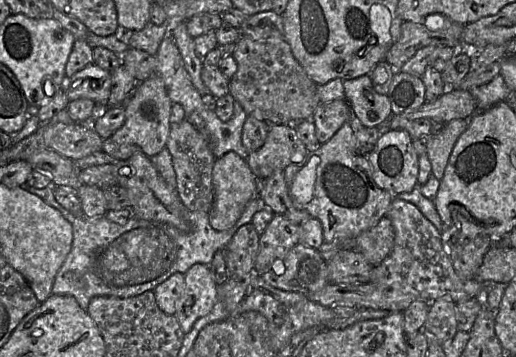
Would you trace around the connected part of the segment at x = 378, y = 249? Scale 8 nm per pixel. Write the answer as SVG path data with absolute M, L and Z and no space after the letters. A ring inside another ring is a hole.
M384 216L378 224L355 239L355 250L361 253L373 267L379 265L392 251L394 229L390 219Z

